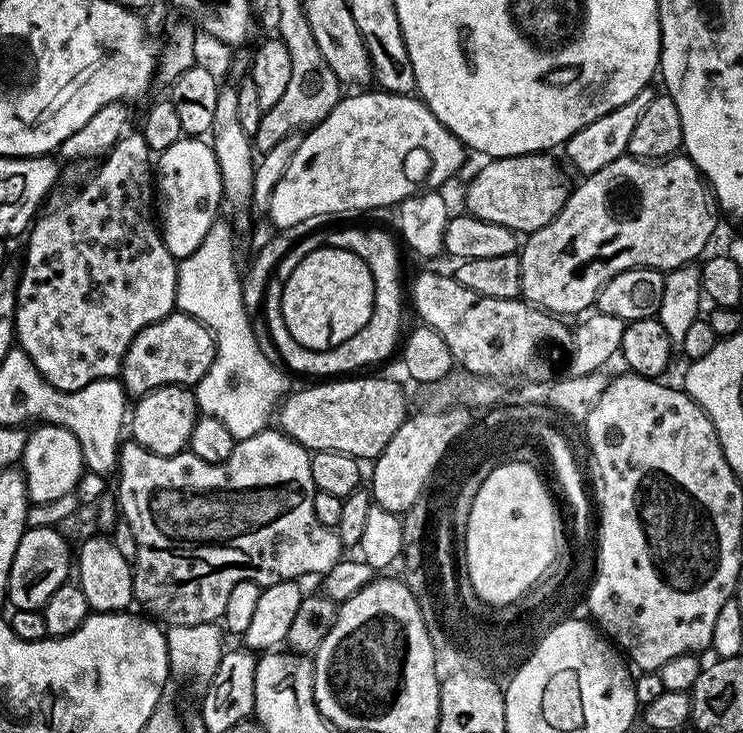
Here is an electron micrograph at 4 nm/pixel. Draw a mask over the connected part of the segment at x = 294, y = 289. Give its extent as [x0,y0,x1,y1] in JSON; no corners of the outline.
[280,248,374,352]

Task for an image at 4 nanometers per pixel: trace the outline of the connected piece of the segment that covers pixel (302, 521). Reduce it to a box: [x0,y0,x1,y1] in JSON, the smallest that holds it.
[118,430,342,626]

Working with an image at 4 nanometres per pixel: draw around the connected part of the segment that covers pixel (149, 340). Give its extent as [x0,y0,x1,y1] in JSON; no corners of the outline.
[122,311,216,398]

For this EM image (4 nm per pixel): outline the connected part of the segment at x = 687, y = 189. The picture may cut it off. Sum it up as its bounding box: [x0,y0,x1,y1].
[519,154,718,318]

